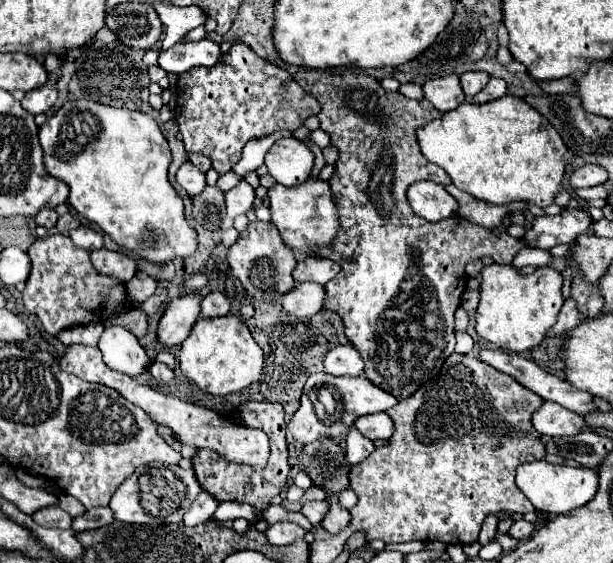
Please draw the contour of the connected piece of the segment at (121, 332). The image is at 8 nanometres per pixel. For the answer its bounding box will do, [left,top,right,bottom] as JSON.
[99,327,151,377]

